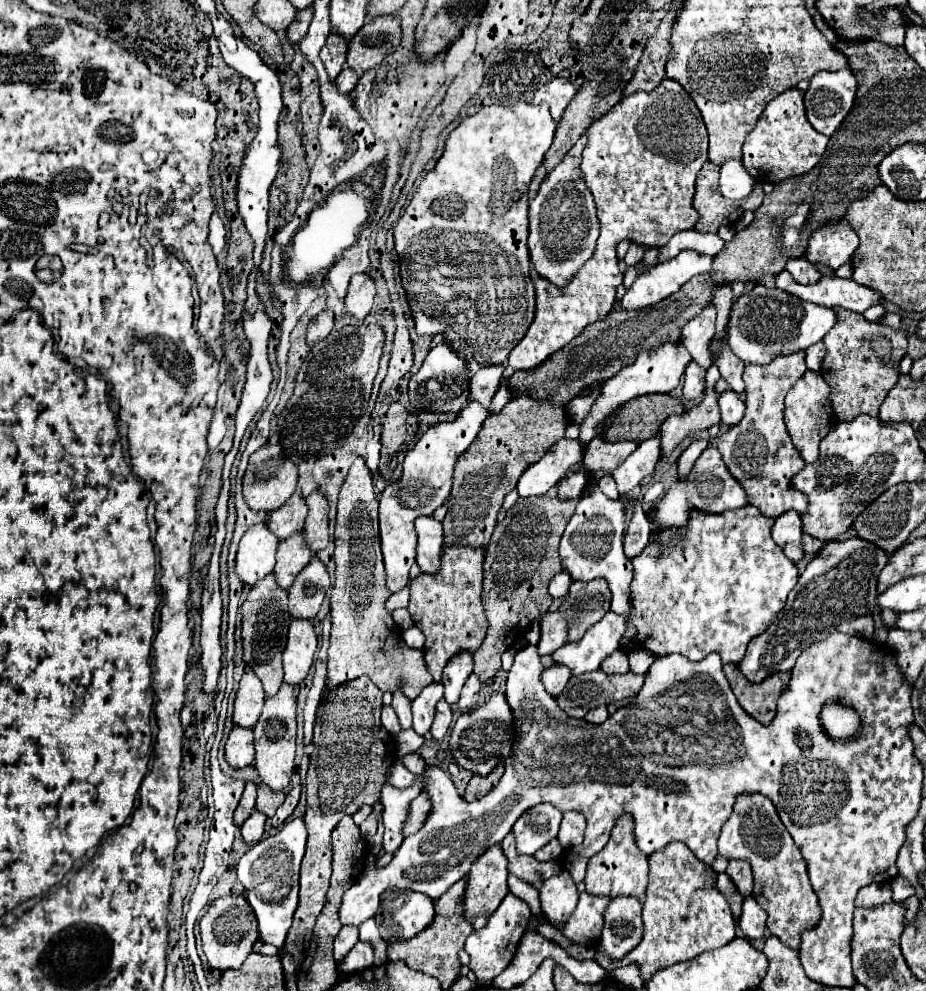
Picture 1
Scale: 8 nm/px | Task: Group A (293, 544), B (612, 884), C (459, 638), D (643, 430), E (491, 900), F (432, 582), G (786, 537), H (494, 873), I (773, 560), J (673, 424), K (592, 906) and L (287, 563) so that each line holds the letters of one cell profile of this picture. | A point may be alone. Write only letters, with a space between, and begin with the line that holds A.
A L
B
C F
D
E H
G
I
J
K

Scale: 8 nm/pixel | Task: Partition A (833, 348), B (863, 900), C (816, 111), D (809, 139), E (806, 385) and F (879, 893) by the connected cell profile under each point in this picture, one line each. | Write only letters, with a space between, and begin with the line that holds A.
A
B F
C
D
E

